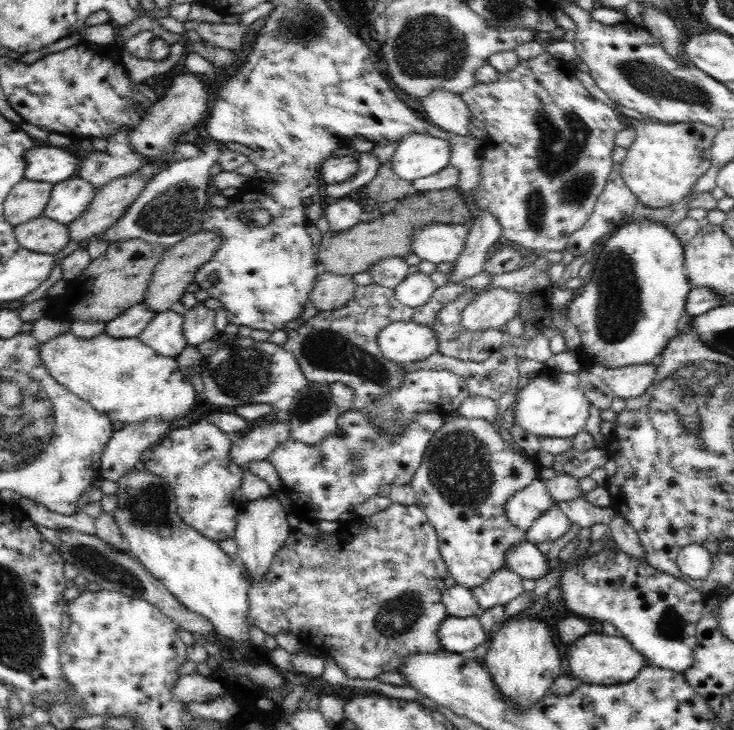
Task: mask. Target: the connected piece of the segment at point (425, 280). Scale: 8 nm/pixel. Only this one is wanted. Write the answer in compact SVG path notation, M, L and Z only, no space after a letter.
M417 271L416 274L408 274L393 289L393 292L399 304L405 307L418 308L426 304L435 289L429 276Z

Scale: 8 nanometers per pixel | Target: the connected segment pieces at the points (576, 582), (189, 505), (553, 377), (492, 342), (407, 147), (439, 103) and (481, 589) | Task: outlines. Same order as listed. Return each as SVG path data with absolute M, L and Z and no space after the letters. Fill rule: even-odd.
M614 543L597 553L584 553L576 563L571 563L571 559L546 560L546 574L555 569L560 571L554 587L559 589L565 611L594 625L612 624L617 630L616 635L628 639L647 664L677 673L684 672L692 664L695 628L706 609L706 599L701 592L675 576L657 571L646 560L618 550Z
M202 419L188 427L175 426L171 428L164 438L152 447L150 459L144 462L143 472L164 479L172 487L179 517L210 541L221 542L235 539L238 513L247 504L247 500L244 499L240 490L242 468L230 461L230 457L228 457L230 446L232 446L232 441L226 433L206 419Z
M582 368L576 372L548 371L532 378L515 396L514 424L538 438L568 439L578 434L586 424L591 406L579 388L580 373Z
M471 292L460 294L459 298L452 303L442 306L441 310L435 315L434 323L430 326L438 339L437 351L444 356L452 357L461 361L482 362L497 350L503 347L504 339L501 330L488 332L469 332L461 326L461 313L464 306L468 305L475 296Z
M404 135L389 161L396 178L410 181L432 176L448 166L450 145L432 135Z
M436 89L422 99L422 108L432 126L461 137L469 134L472 116L461 96Z
M499 568L496 572L492 572L488 576L488 580L484 580L482 584L474 586L470 589L472 597L476 599L480 612L476 614L479 616L482 612L494 606L504 606L517 596L520 596L524 589L520 585L522 578L512 570L507 568Z

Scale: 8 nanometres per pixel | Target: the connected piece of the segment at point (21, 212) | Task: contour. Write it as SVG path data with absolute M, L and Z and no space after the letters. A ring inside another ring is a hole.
M22 179L6 194L2 204L4 219L13 227L42 215L52 183Z

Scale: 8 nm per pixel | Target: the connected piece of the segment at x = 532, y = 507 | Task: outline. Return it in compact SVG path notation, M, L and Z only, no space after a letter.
M536 478L526 488L516 491L512 498L506 500L504 517L508 519L510 527L516 527L526 537L534 520L554 505L554 499L550 497L544 483Z

